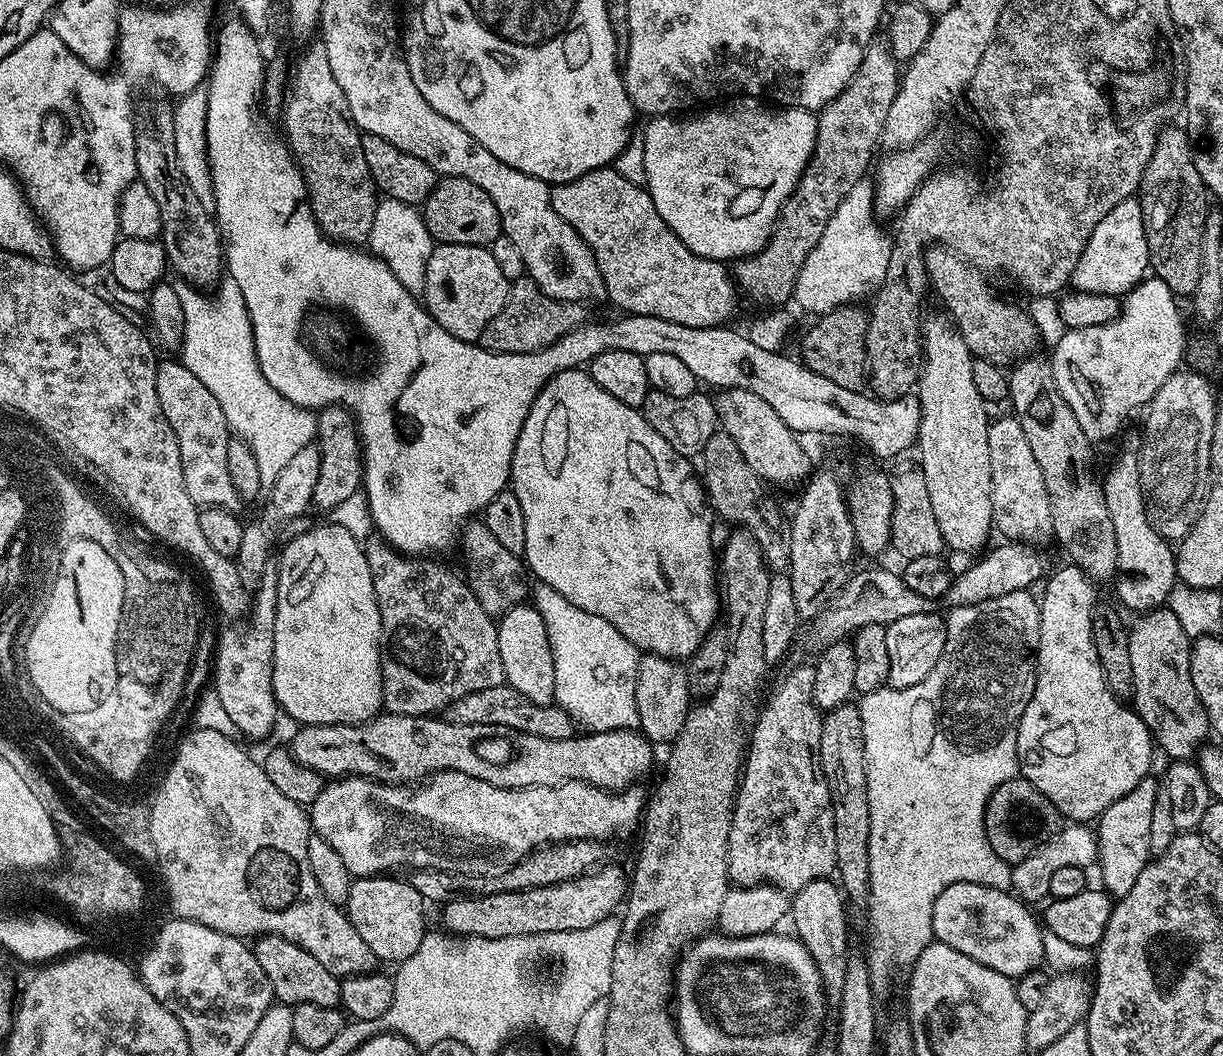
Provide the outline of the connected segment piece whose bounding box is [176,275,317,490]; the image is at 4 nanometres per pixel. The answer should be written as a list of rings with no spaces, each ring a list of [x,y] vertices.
[[[225,275],[215,292],[216,296],[208,296],[212,294],[205,294],[190,284],[176,284],[184,319],[184,340],[178,352],[190,374],[198,374],[202,386],[218,398],[218,406],[222,406],[222,414],[226,414],[229,433],[237,440],[245,440],[254,450],[262,489],[267,490],[274,486],[274,478],[278,478],[286,462],[290,462],[302,446],[315,441],[317,413],[290,402],[266,382],[258,366],[250,314],[242,290],[238,290],[238,282]]]

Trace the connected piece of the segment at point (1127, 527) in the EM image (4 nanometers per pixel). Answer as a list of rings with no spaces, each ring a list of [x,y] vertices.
[[[1135,451],[1122,453],[1113,462],[1108,477],[1103,477],[1102,487],[1106,510],[1110,510],[1110,522],[1114,522],[1114,538],[1118,542],[1115,599],[1125,609],[1128,607],[1132,614],[1143,614],[1167,605],[1178,584],[1176,554],[1173,545],[1162,539],[1148,518],[1148,507],[1144,505],[1144,491],[1140,485],[1139,455]]]

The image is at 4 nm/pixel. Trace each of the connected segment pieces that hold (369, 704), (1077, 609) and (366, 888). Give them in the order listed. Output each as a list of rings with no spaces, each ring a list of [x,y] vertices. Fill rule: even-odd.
[[[325,522],[309,532],[300,532],[284,548],[278,561],[278,614],[274,622],[274,663],[272,663],[272,681],[279,711],[284,712],[297,725],[305,724],[365,724],[366,721],[381,715],[384,707],[384,687],[382,686],[382,666],[380,665],[380,611],[374,594],[374,582],[370,566],[366,562],[364,544],[354,538],[342,526]]]
[[[1068,562],[1065,565],[1065,568],[1058,569],[1053,576],[1051,573],[1043,581],[1044,593],[1039,593],[1038,596],[1040,637],[1036,647],[1036,685],[1034,686],[1034,694],[1022,714],[1020,725],[1016,731],[1016,753],[1020,763],[1019,775],[1023,779],[1029,780],[1034,786],[1038,786],[1038,790],[1042,790],[1042,794],[1046,794],[1046,798],[1050,798],[1050,802],[1054,802],[1054,806],[1058,806],[1061,816],[1072,822],[1092,822],[1100,817],[1110,806],[1114,806],[1114,802],[1118,802],[1118,798],[1130,794],[1130,790],[1134,790],[1134,786],[1138,786],[1138,782],[1145,780],[1151,773],[1148,771],[1152,768],[1154,741],[1140,715],[1129,707],[1121,697],[1114,695],[1108,689],[1108,683],[1102,670],[1102,662],[1098,662],[1098,650],[1094,650],[1094,638],[1092,637],[1092,615],[1098,603],[1098,597],[1096,597],[1097,581],[1090,579],[1088,573],[1083,572],[1077,564]]]
[[[392,874],[361,876],[353,879],[348,895],[346,911],[348,921],[358,930],[362,942],[374,950],[377,961],[399,962],[410,958],[418,950],[426,931],[424,907],[426,901],[418,890],[407,880],[395,880]]]

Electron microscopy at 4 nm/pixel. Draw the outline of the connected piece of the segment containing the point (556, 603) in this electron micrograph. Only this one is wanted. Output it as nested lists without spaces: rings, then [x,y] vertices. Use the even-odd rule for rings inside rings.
[[[536,582],[530,588],[531,603],[546,622],[550,650],[554,654],[555,703],[570,714],[581,729],[609,732],[638,725],[636,679],[641,653],[606,618],[578,610],[554,586]]]

